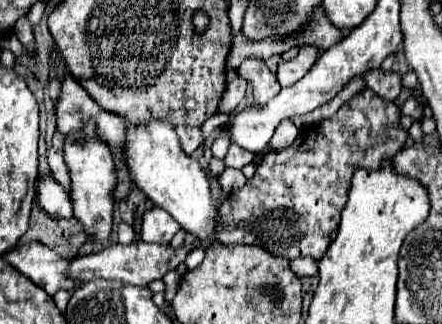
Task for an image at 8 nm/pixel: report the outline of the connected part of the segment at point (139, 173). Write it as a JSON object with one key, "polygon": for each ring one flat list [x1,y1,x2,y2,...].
{"polygon":[[151,120,147,126,127,122,127,132,123,138,123,160,127,164,133,186,139,188,155,206,173,216,181,228,199,240,205,240,215,232,215,224,219,220,217,202,209,194,211,186,207,174,195,156,183,152,179,136,169,122]]}

